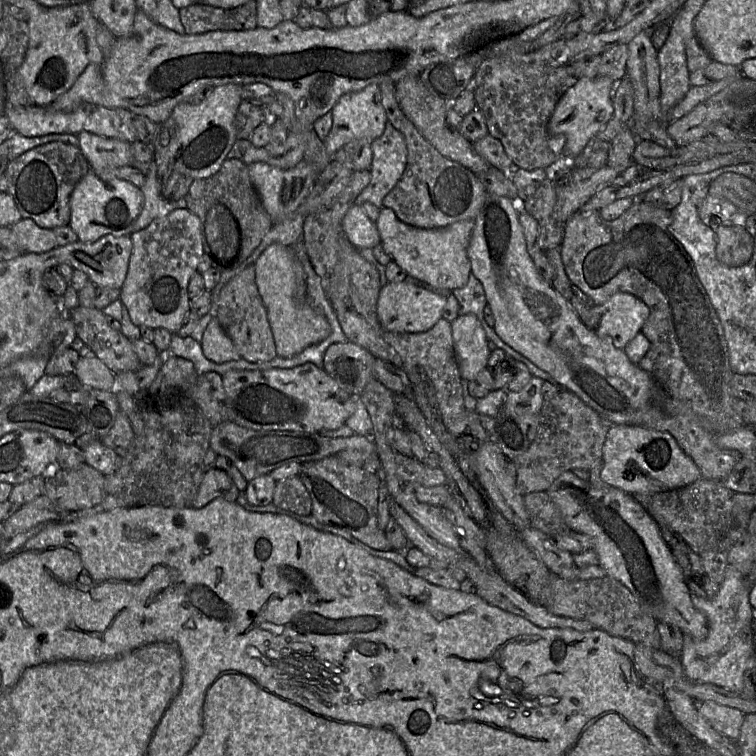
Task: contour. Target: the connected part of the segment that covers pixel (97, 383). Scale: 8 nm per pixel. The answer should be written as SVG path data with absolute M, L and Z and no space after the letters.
M80 356L74 375L86 386L108 392L114 392L116 389L115 374L97 356Z

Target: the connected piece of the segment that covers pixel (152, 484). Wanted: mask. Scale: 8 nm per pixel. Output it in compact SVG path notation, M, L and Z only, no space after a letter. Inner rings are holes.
M172 354L164 355L163 364L151 385L139 390L133 398L143 420L143 431L135 439L119 467L105 479L105 495L100 506L104 511L143 506L191 507L206 472L204 458L210 448L214 426L193 398L193 387L198 373L193 363Z

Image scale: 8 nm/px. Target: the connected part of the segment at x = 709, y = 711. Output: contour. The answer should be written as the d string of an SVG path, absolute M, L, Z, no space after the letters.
M713 701L697 702L700 713L719 733L737 741L745 714L740 710Z

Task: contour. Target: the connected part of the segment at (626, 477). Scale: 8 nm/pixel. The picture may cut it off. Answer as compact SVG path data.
M612 424L606 436L602 460L601 480L629 494L673 490L702 477L696 463L669 432L640 425Z

